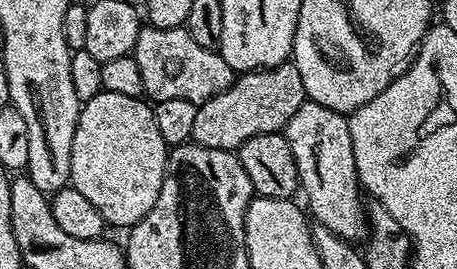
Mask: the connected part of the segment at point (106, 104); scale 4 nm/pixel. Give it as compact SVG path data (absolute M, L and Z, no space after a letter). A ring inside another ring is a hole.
M105 91L83 101L78 126L74 130L74 146L70 150L70 184L88 199L98 214L102 214L105 225L131 229L152 209L154 202L158 202L170 148L164 143L162 134L158 134L158 122L154 122L152 110L153 105L147 99L126 98L126 94Z

